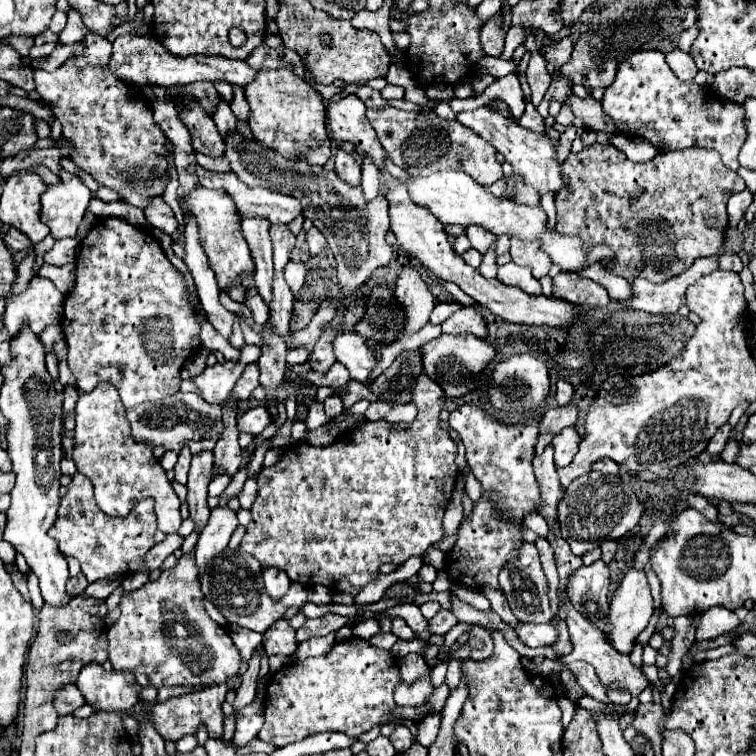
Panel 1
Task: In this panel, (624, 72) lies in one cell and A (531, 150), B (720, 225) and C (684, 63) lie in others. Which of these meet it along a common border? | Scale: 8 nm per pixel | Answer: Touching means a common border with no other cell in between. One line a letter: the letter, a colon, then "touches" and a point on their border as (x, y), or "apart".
A: apart
B: touches (705, 149)
C: touches (674, 71)

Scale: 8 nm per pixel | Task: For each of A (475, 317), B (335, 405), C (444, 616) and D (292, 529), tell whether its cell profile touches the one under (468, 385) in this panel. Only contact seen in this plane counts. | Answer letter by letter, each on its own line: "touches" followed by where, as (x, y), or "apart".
A: touches (465, 333)
B: apart
C: apart
D: touches (436, 382)

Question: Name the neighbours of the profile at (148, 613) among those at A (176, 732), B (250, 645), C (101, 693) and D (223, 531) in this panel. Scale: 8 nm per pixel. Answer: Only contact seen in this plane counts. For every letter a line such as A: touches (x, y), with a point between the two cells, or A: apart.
A: touches (214, 685)
B: touches (235, 646)
C: touches (130, 673)
D: touches (196, 562)

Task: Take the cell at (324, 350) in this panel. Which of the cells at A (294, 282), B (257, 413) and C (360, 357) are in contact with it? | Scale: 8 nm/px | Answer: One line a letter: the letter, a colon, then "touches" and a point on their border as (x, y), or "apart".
A: apart
B: apart
C: touches (332, 347)

